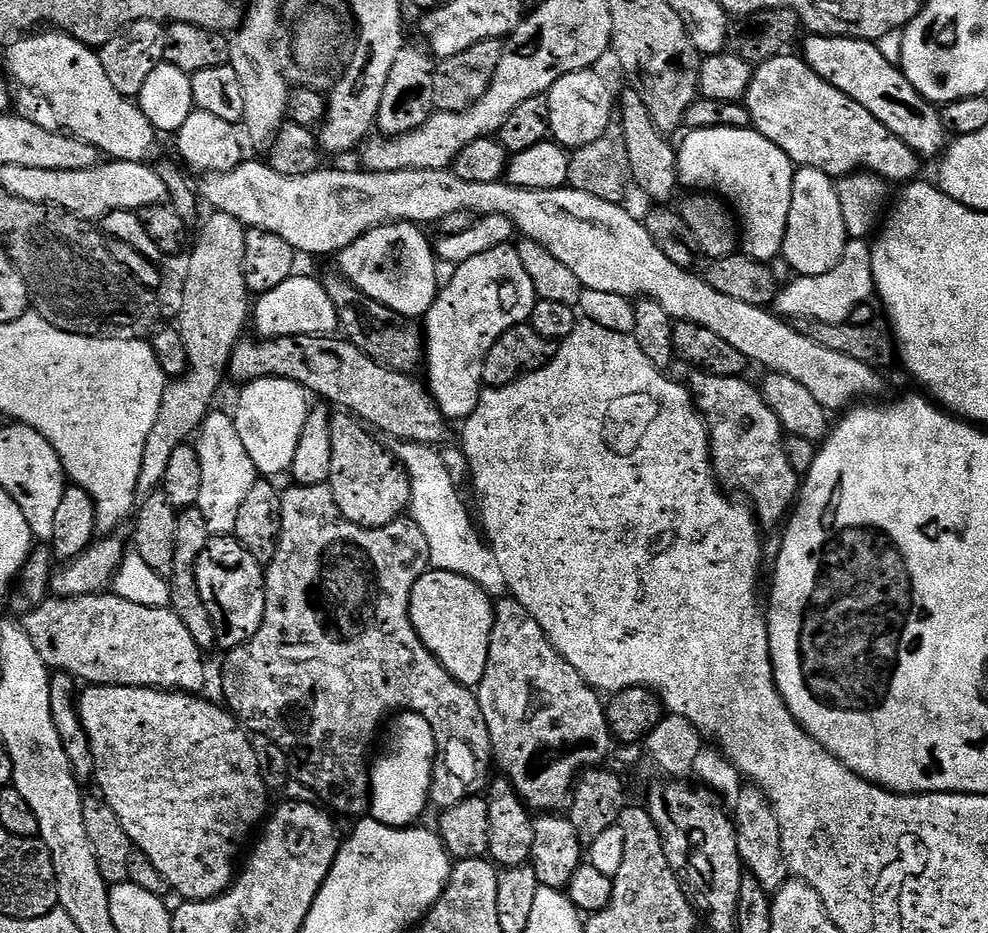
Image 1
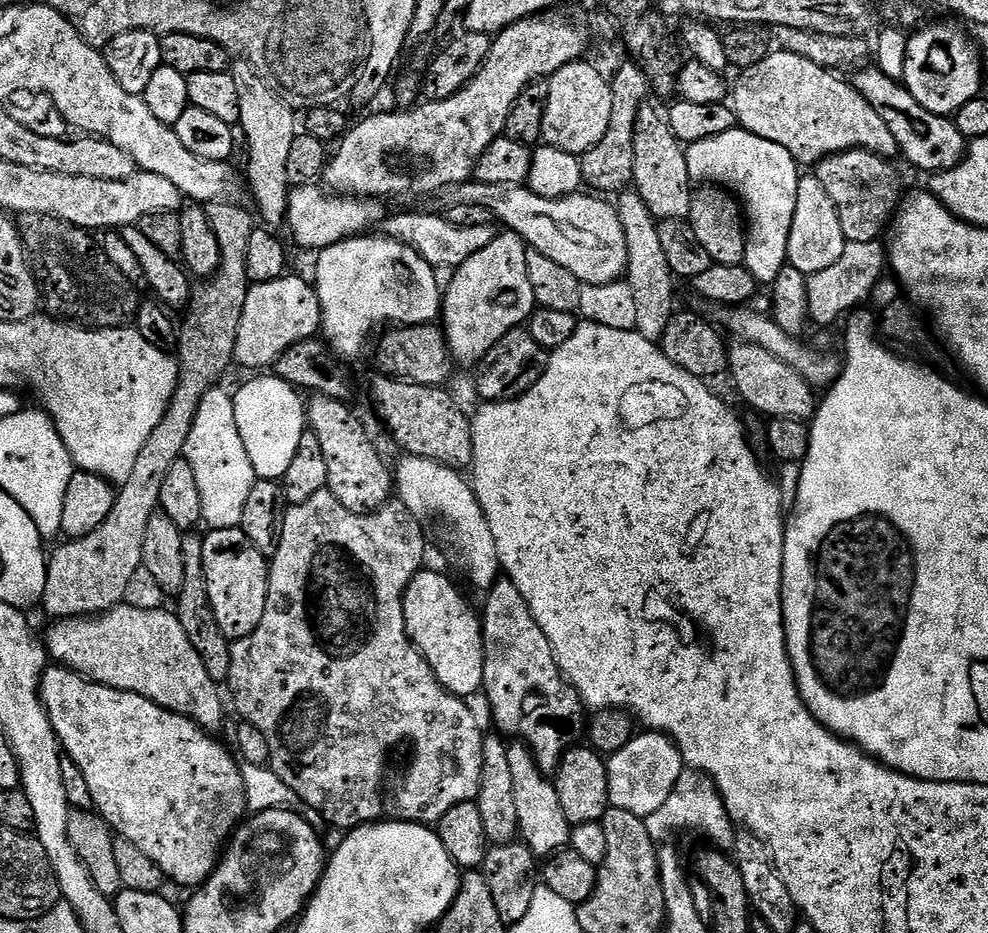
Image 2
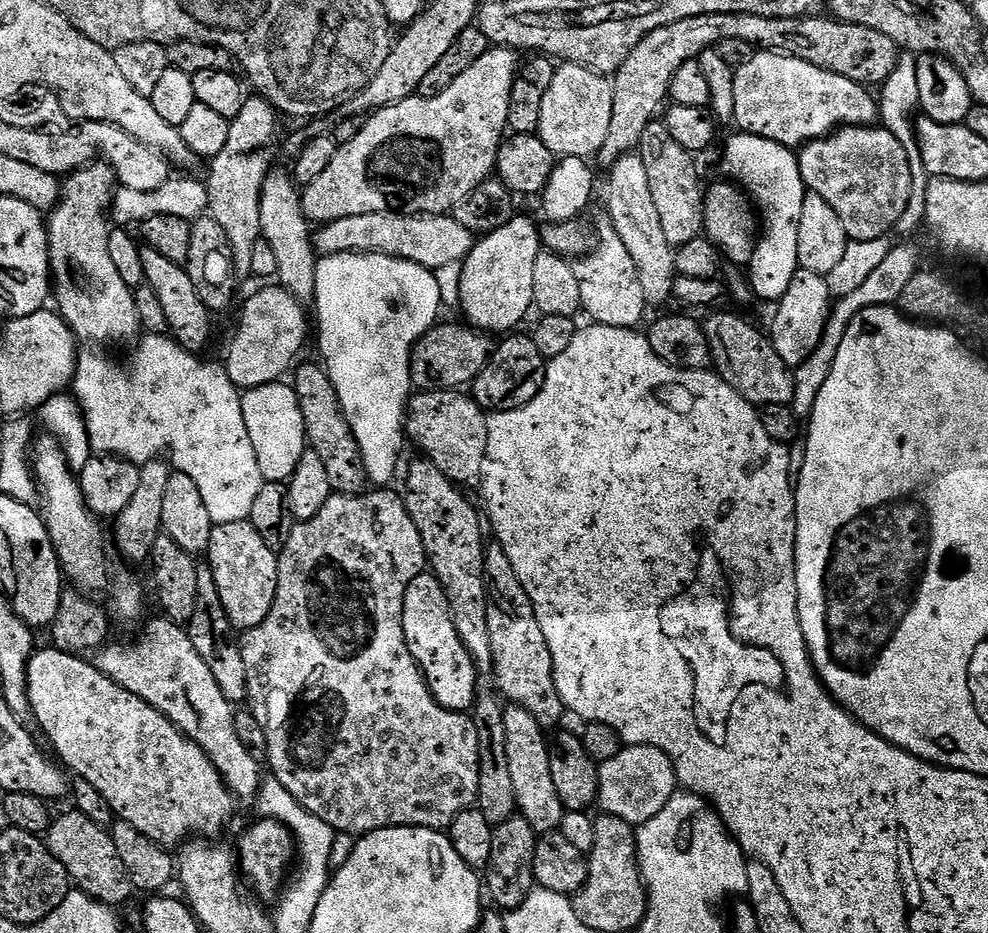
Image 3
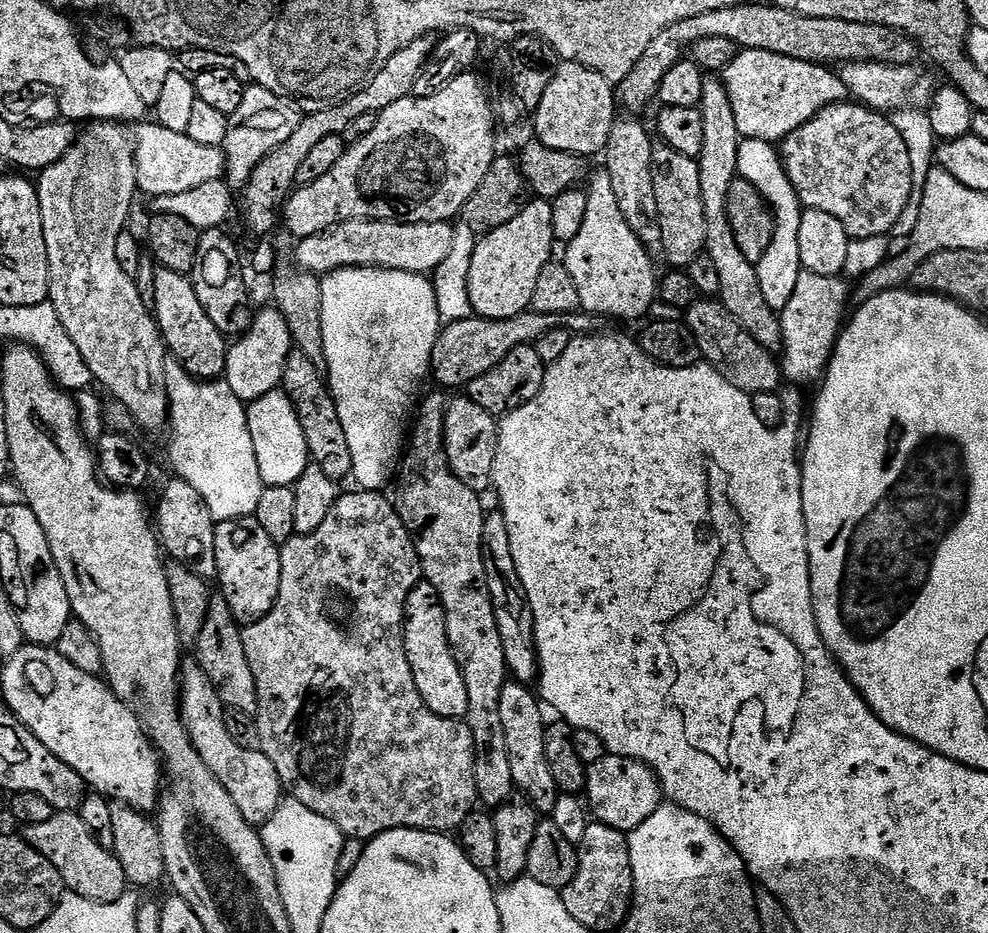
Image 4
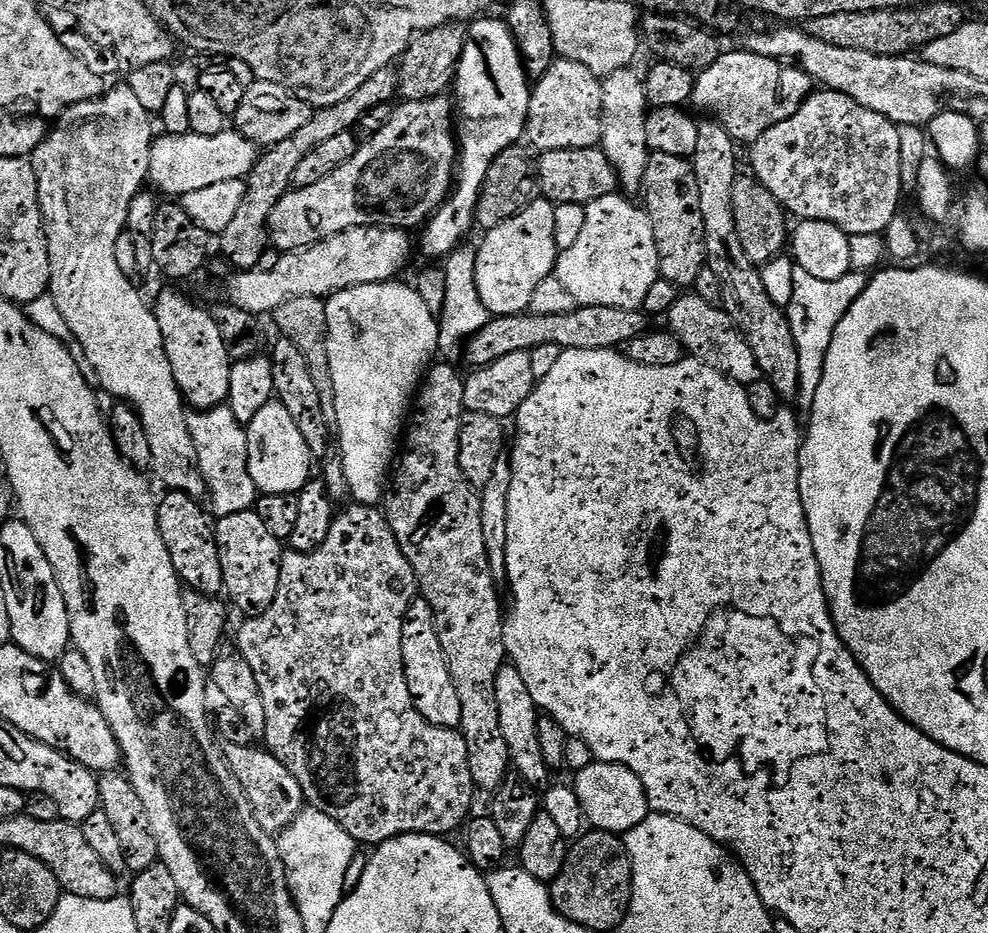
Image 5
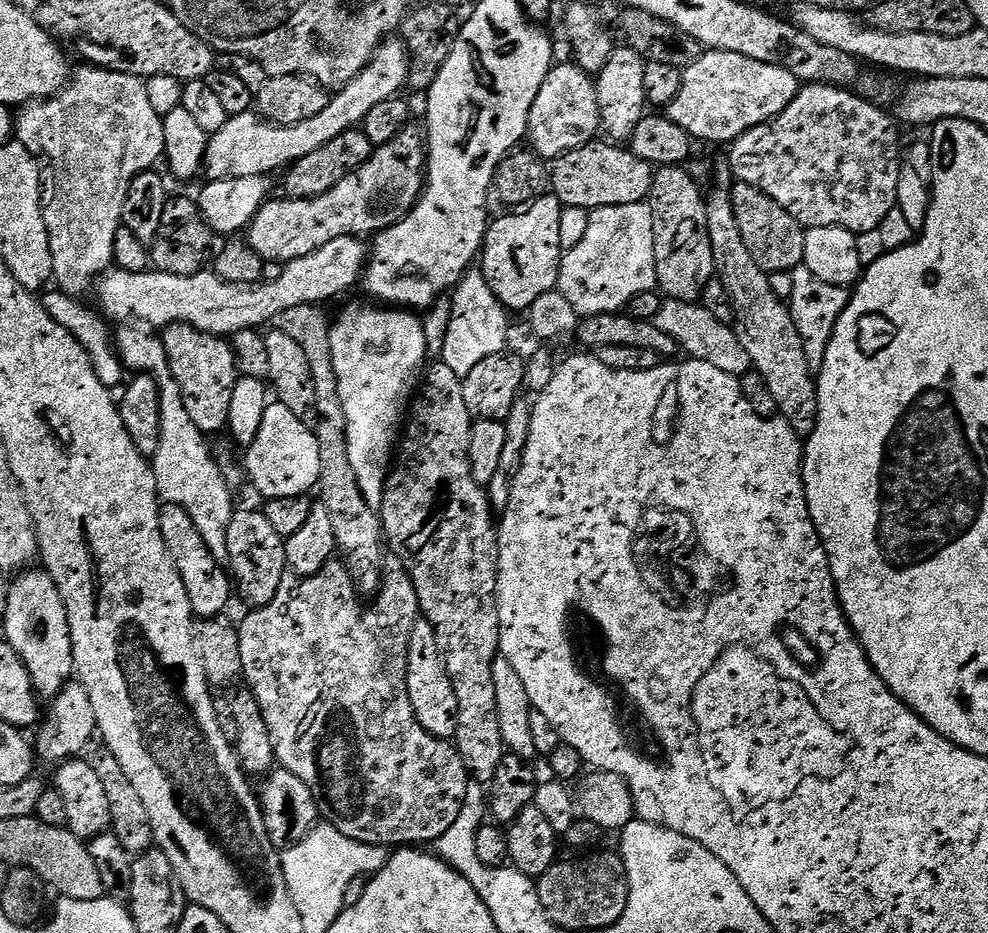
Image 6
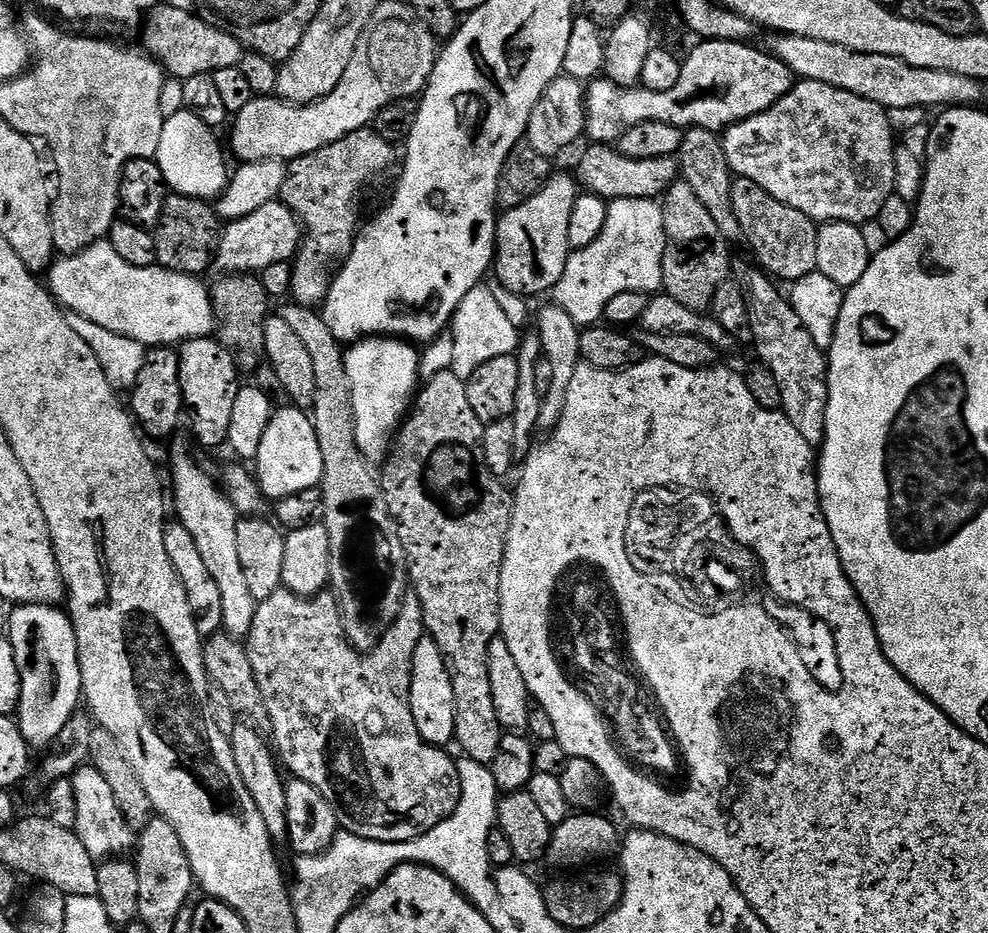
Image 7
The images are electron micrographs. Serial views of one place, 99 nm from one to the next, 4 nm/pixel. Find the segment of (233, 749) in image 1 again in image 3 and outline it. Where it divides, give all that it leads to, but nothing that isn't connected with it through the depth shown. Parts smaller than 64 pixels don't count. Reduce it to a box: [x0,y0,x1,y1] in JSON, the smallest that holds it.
[28,646,238,850]

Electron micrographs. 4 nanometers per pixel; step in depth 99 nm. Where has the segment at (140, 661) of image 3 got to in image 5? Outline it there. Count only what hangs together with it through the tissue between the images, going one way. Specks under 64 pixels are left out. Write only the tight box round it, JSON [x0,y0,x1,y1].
[222,743,306,838]

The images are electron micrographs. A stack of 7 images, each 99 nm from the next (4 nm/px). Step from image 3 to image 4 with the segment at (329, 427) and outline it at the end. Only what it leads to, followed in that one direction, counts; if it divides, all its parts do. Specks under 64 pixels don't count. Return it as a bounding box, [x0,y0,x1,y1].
[280,350,352,481]

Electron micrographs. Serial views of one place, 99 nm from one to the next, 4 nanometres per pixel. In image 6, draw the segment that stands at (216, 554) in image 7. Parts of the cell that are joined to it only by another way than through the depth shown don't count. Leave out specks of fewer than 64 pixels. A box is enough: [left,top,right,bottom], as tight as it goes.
[118,326,234,522]

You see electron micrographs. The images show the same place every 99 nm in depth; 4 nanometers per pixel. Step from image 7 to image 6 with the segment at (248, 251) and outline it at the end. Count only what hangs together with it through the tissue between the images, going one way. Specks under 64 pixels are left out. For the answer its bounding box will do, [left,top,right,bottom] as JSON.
[247,130,426,262]

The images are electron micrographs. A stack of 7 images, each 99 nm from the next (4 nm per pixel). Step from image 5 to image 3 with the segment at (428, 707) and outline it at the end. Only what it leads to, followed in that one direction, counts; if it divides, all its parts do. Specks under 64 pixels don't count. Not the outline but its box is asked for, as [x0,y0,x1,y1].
[402,574,478,713]

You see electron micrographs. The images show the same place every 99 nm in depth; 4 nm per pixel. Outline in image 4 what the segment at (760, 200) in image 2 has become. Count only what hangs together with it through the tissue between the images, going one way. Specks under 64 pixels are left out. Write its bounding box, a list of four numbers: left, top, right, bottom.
[738,139,802,314]

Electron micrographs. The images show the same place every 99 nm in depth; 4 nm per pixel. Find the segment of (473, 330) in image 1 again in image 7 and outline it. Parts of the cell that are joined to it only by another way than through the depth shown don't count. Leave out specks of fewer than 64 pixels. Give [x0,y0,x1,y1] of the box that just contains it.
[494,175,578,298]

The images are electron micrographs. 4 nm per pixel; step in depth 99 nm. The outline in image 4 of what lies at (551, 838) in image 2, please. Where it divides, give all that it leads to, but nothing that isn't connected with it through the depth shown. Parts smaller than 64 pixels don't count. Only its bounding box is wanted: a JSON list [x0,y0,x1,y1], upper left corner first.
[499,682,558,814]

